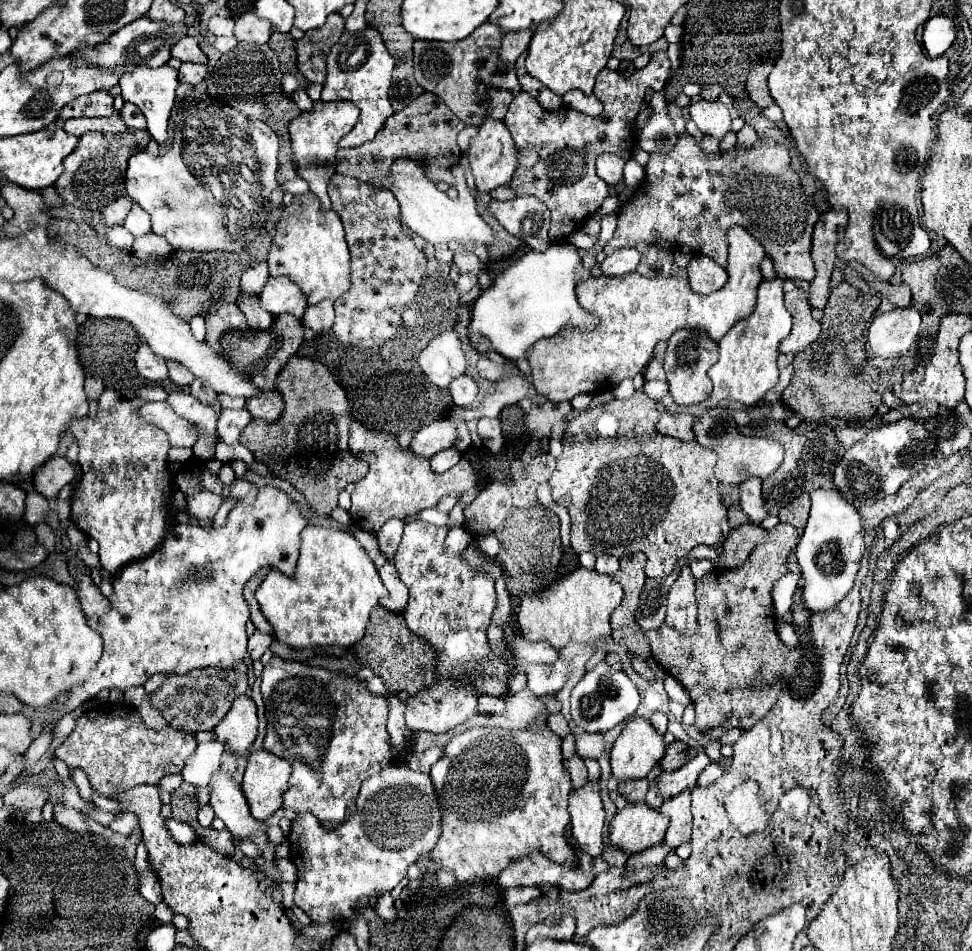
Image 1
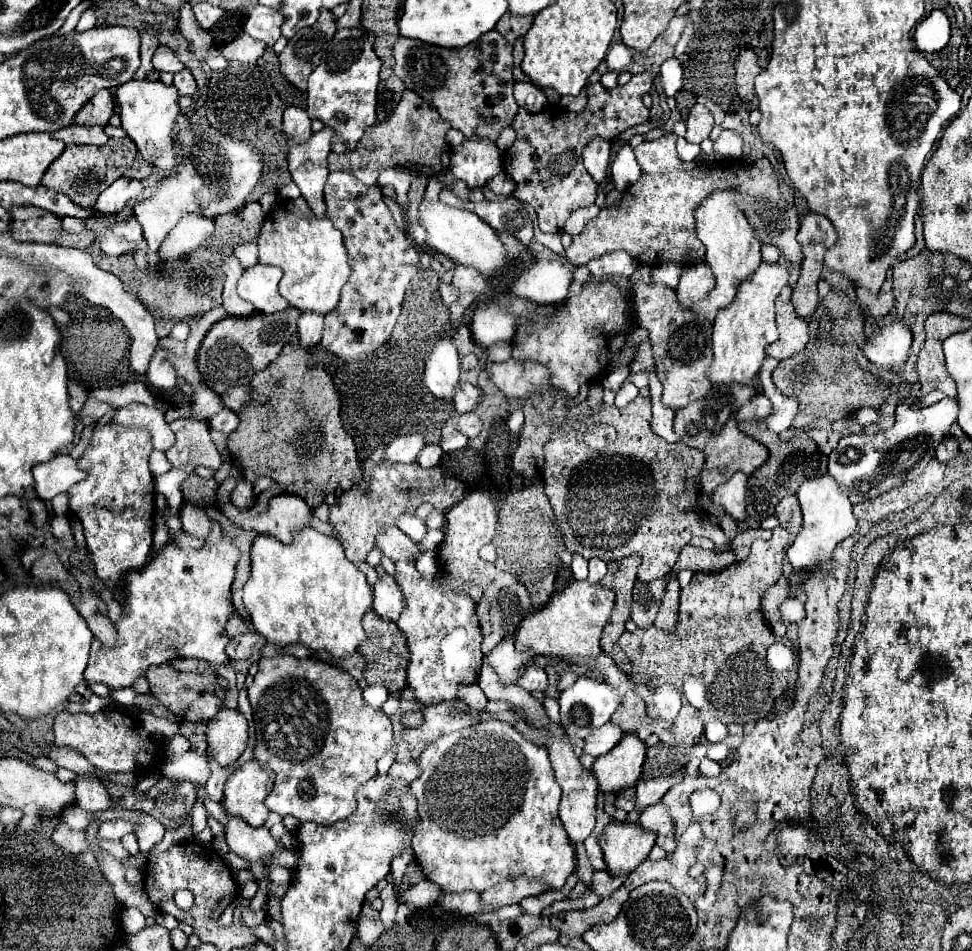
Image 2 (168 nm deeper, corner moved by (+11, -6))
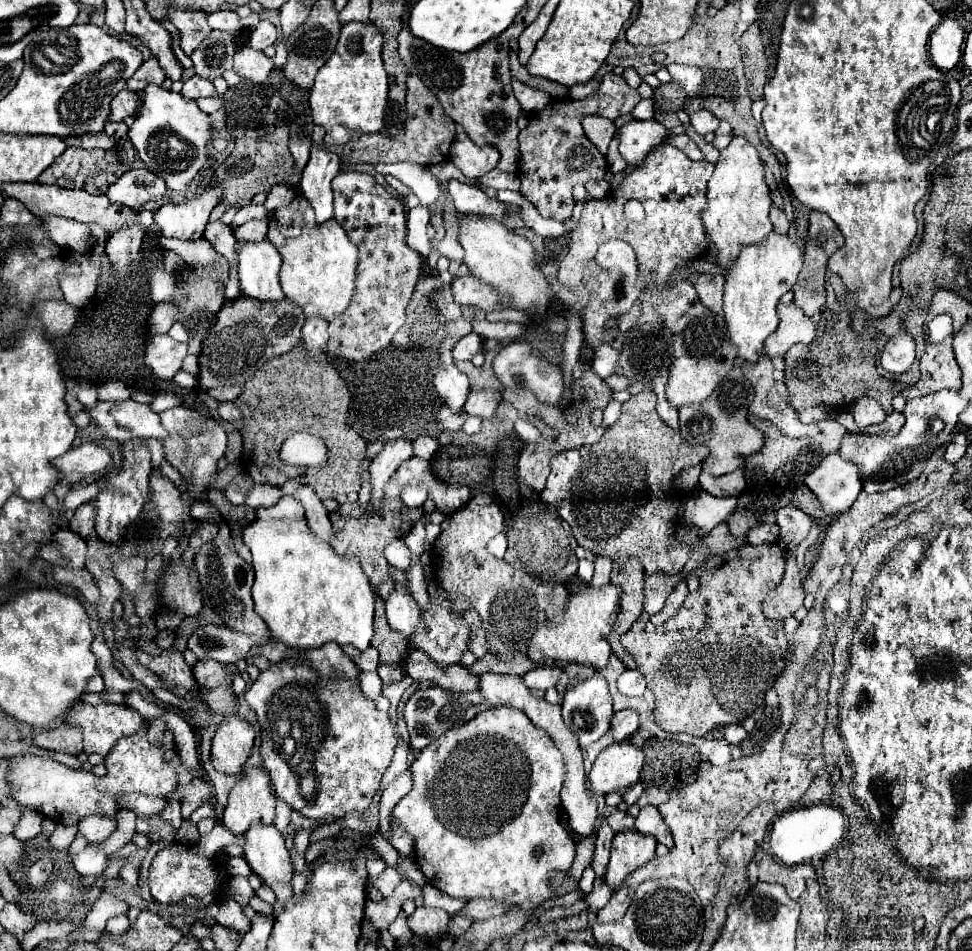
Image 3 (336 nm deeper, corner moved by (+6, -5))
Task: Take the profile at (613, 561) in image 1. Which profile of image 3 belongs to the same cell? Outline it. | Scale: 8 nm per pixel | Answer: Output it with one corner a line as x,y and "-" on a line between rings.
596,557
596,569
594,569
594,577
592,577
592,585
594,587
602,587
610,581
610,571
612,571
612,561
608,557

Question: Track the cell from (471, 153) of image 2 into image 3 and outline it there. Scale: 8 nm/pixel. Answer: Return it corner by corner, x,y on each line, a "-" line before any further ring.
456,137
450,147
450,161
470,179
478,179
496,169
500,153
492,145
476,145
468,137

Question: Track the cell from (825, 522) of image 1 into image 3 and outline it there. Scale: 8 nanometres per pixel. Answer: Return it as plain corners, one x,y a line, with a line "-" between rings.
840,453
826,455
822,463
806,475
804,483
816,495
828,517
848,513
862,491
858,467
854,467
854,463
846,463

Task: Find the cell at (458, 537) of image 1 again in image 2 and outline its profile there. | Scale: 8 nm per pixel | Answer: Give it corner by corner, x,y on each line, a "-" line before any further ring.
435,550
421,552
415,566
417,566
417,572
421,572
421,576
433,576
437,572
437,554
435,554

